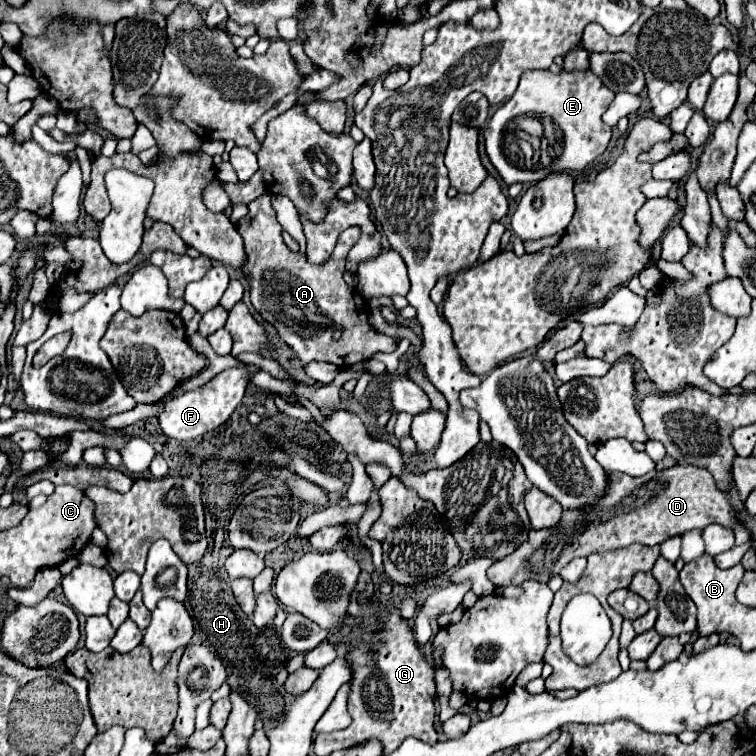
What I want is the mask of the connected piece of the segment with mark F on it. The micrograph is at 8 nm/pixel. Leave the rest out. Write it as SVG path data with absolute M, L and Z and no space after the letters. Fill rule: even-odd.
M236 367L236 369L226 369L222 373L218 373L216 377L212 377L204 387L198 387L194 391L188 391L176 399L172 399L164 411L160 413L160 427L166 435L180 439L180 441L188 441L188 439L196 439L202 437L208 431L214 431L216 427L220 427L238 407L238 403L244 397L248 379L244 375L244 369Z

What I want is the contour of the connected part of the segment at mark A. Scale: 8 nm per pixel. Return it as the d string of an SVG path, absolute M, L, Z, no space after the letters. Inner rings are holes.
M270 193L260 195L248 207L248 215L240 219L240 225L236 225L236 229L240 231L244 239L244 249L248 251L248 267L252 267L250 301L256 311L276 327L282 341L298 355L302 367L312 361L350 365L356 361L351 359L350 355L356 357L358 351L363 360L368 360L376 351L396 351L396 339L376 331L368 323L368 309L364 297L358 295L358 291L354 291L352 287L348 287L344 281L346 255L360 239L360 227L346 229L340 235L336 249L328 263L324 263L324 267L312 267L304 255L292 253L286 247L280 223L276 221L276 211L270 205ZM348 325L354 325L354 329L346 329ZM338 329L342 329L342 335L340 339L334 339L334 331Z

